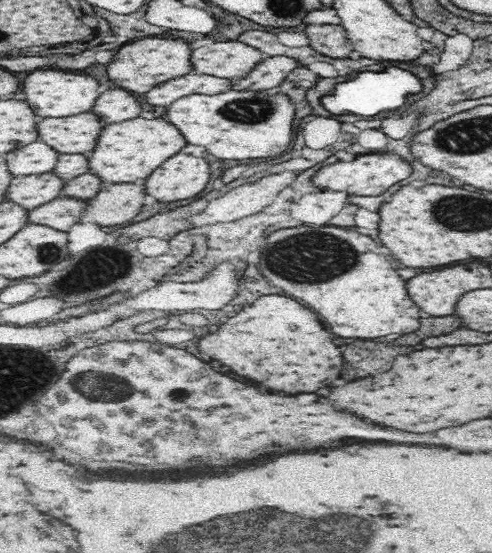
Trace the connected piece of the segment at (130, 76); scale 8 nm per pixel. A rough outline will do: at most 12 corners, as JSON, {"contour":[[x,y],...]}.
{"contour":[[140,38],[124,44],[107,74],[147,93],[194,73],[198,42]]}

